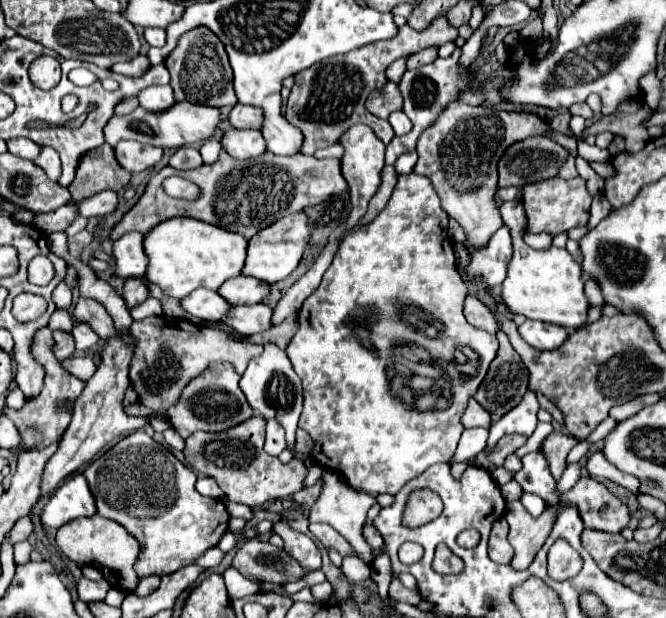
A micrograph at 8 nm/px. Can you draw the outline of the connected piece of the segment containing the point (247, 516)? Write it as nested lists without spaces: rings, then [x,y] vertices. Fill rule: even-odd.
[[[225,497],[222,499],[222,501],[225,502],[225,506],[230,517],[241,518],[244,519],[246,522],[249,522],[254,518],[253,510],[249,506],[233,502],[229,503]]]

